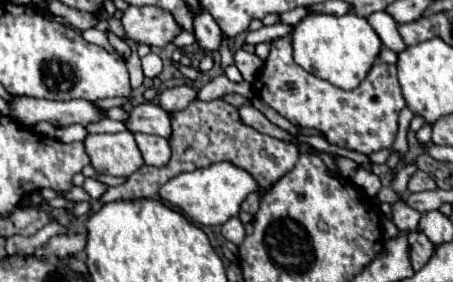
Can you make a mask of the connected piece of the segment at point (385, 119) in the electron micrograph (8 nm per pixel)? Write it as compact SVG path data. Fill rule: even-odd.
M277 38L271 42L271 52L259 78L253 82L253 88L269 108L297 128L317 130L329 144L363 154L373 154L393 146L397 136L397 116L405 106L405 98L397 82L397 66L379 62L371 68L359 88L345 92L315 74L301 70L301 66L293 62L293 46L289 38Z

